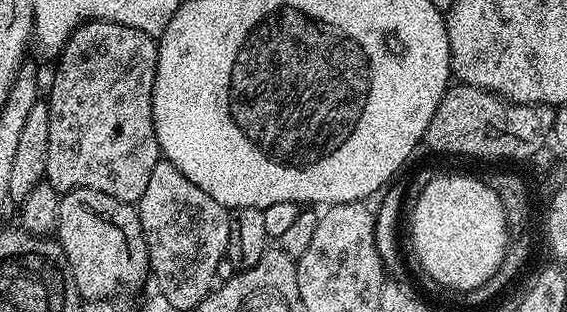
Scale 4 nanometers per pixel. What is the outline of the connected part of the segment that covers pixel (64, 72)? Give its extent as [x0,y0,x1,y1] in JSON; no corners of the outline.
[46,19,161,203]

